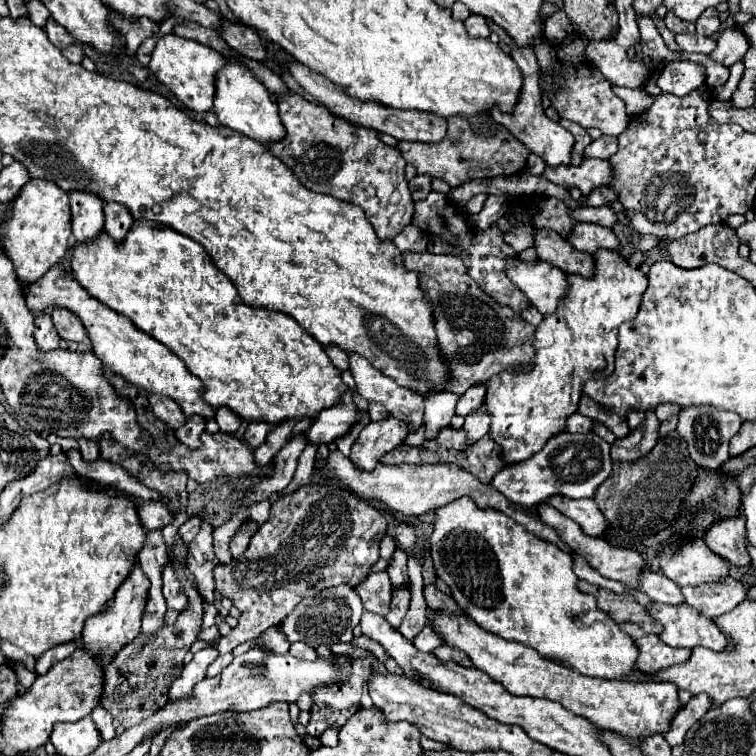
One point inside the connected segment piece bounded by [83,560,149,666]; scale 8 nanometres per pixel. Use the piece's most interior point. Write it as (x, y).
(103, 635)

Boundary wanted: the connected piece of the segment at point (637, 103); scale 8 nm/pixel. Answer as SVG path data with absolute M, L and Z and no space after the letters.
M617 86L617 96L621 96L621 100L627 104L627 114L629 116L637 116L637 114L647 112L651 108L651 104L655 102L655 96L649 96L643 88L627 90L627 88Z

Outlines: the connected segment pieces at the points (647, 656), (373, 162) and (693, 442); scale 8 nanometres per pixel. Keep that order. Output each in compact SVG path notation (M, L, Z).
M645 634L643 638L639 638L637 648L639 648L639 658L635 668L647 674L681 664L691 656L691 650L687 648L671 648L663 644L657 634Z
M287 90L287 94L277 98L277 104L285 126L285 138L275 144L265 142L265 146L293 170L305 188L361 206L381 240L393 238L411 222L413 200L403 174L405 160L397 148L383 144L375 130L349 124L347 120L331 114L325 106L313 104L297 92Z
M705 404L705 406L681 410L677 434L687 442L689 456L699 468L717 470L723 462L729 460L729 440L739 432L741 424L743 424L743 420L739 416L735 416L735 412L723 412L723 410L717 410L717 408L711 408L709 404Z

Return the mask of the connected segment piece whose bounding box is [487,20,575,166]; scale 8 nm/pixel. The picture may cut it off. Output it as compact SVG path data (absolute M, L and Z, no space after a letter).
M487 20L487 26L491 28L491 32L499 34L501 42L505 42L511 48L511 58L515 60L515 64L519 66L519 70L523 74L523 88L519 92L519 100L517 100L513 112L501 112L495 106L493 108L493 120L507 126L513 132L513 136L523 140L523 144L531 152L539 154L545 160L545 164L551 164L551 166L569 164L571 148L573 148L575 140L573 140L571 132L567 132L559 122L553 122L545 116L545 110L543 110L543 104L541 104L541 90L539 90L539 64L537 64L537 58L535 58L533 50L527 48L527 46L517 46L515 40L511 40L511 36L507 36L507 32L503 32L503 28L493 24L493 20Z

